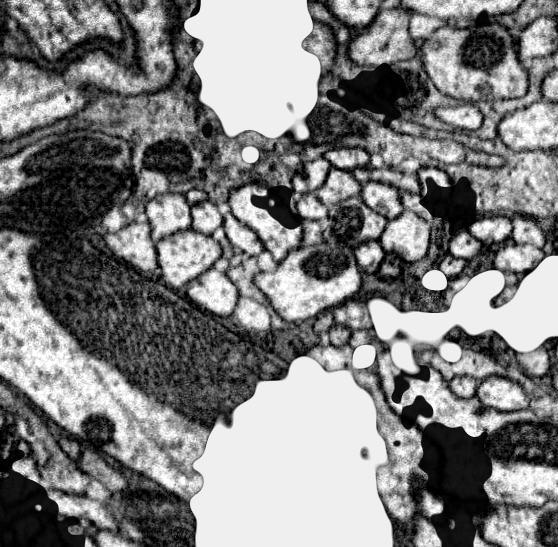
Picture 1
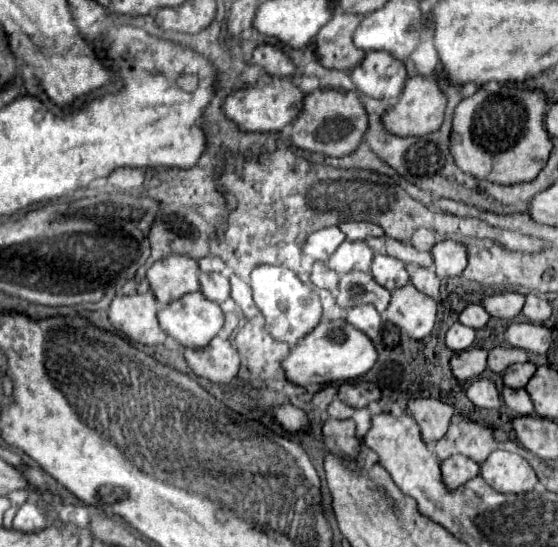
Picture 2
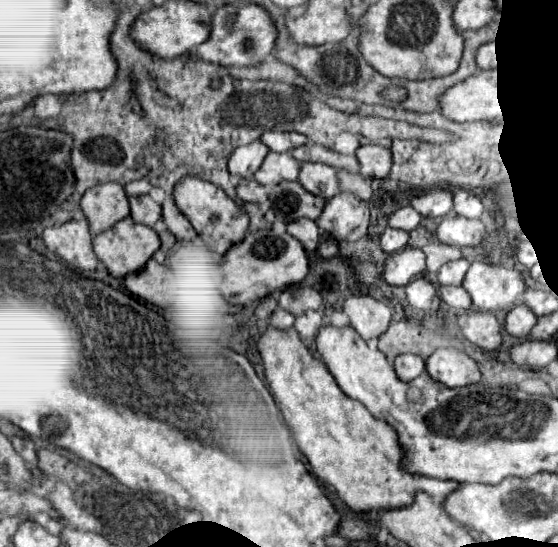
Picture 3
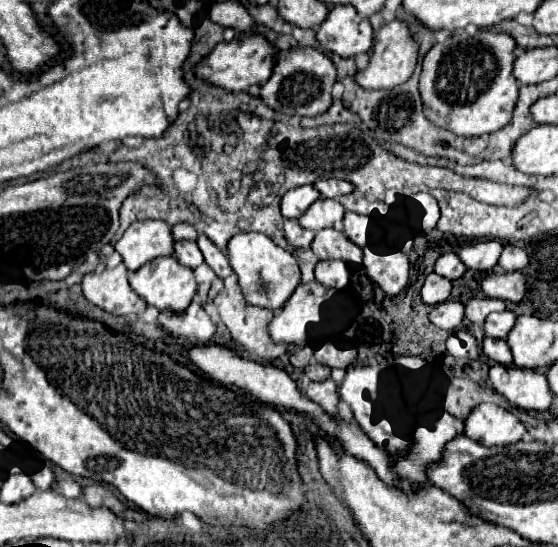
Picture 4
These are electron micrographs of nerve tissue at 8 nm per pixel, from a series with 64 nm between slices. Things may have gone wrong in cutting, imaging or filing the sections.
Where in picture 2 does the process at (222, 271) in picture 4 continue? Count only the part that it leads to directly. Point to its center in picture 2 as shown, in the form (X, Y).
(242, 294)

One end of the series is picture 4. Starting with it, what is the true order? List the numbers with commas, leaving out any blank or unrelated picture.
4, 2, 3, 1

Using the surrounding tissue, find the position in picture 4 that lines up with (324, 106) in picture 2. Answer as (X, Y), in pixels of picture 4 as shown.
(287, 68)

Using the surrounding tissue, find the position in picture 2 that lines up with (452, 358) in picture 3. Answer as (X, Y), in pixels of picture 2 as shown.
(506, 463)

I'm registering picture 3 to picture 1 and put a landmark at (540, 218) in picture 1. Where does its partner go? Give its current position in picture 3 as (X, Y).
(477, 191)

